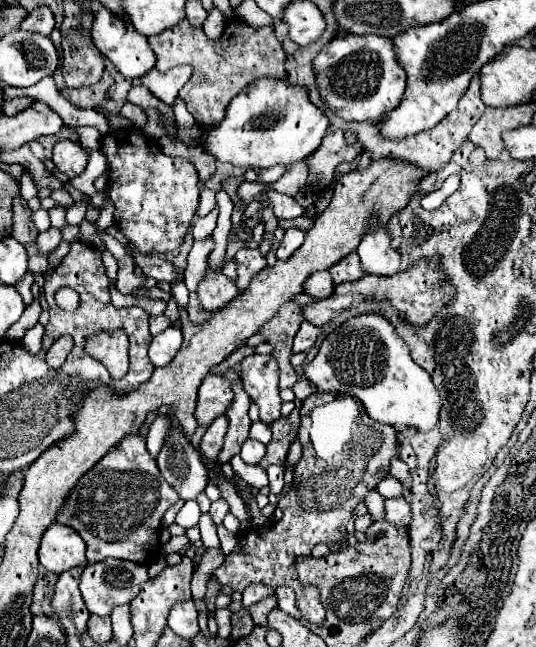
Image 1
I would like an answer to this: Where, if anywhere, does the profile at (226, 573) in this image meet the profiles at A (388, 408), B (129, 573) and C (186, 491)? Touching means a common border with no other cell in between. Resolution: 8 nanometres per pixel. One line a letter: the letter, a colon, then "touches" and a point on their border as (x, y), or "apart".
A: touches (338, 393)
B: apart
C: apart

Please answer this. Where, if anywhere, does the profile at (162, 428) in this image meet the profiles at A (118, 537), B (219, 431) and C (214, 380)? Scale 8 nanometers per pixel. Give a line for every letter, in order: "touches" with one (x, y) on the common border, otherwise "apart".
A: touches (148, 450)
B: apart
C: apart

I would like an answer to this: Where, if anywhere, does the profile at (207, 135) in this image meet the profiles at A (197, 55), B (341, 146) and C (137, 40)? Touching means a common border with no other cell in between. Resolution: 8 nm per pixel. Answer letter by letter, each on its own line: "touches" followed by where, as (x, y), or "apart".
A: touches (238, 94)
B: touches (316, 148)
C: apart

